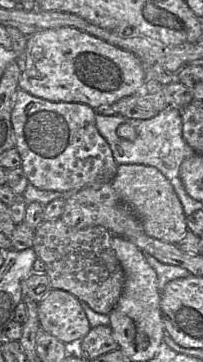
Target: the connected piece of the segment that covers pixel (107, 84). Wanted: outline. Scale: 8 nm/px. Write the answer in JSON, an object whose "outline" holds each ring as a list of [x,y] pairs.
{"outline":[[[73,27],[46,29],[28,36],[21,61],[19,88],[53,102],[83,103],[97,109],[134,94],[146,81],[144,64],[134,53]]]}

